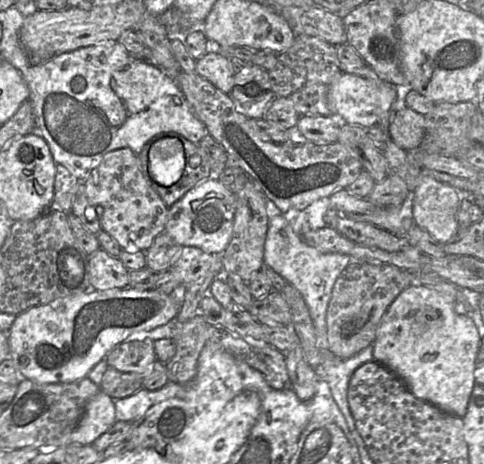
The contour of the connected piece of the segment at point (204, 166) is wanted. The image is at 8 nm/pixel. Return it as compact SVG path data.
M162 133L152 138L148 143L153 144L163 138L176 138L184 148L185 167L181 178L172 186L164 187L156 182L150 182L153 190L158 194L167 208L182 198L186 192L202 181L211 178L209 161L199 144L192 143L177 133Z

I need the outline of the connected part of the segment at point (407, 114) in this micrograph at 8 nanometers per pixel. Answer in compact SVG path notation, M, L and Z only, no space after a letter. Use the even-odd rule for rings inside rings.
M409 107L394 116L389 137L402 149L416 151L425 136L425 116Z

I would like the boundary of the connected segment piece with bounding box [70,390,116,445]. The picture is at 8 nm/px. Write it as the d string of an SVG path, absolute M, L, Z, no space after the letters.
M100 390L86 404L70 443L91 445L116 422L114 400Z

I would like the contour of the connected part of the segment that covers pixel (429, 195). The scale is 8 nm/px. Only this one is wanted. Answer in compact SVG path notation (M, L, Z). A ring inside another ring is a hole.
M424 174L411 195L414 223L442 244L460 230L458 211L462 194L449 184Z

